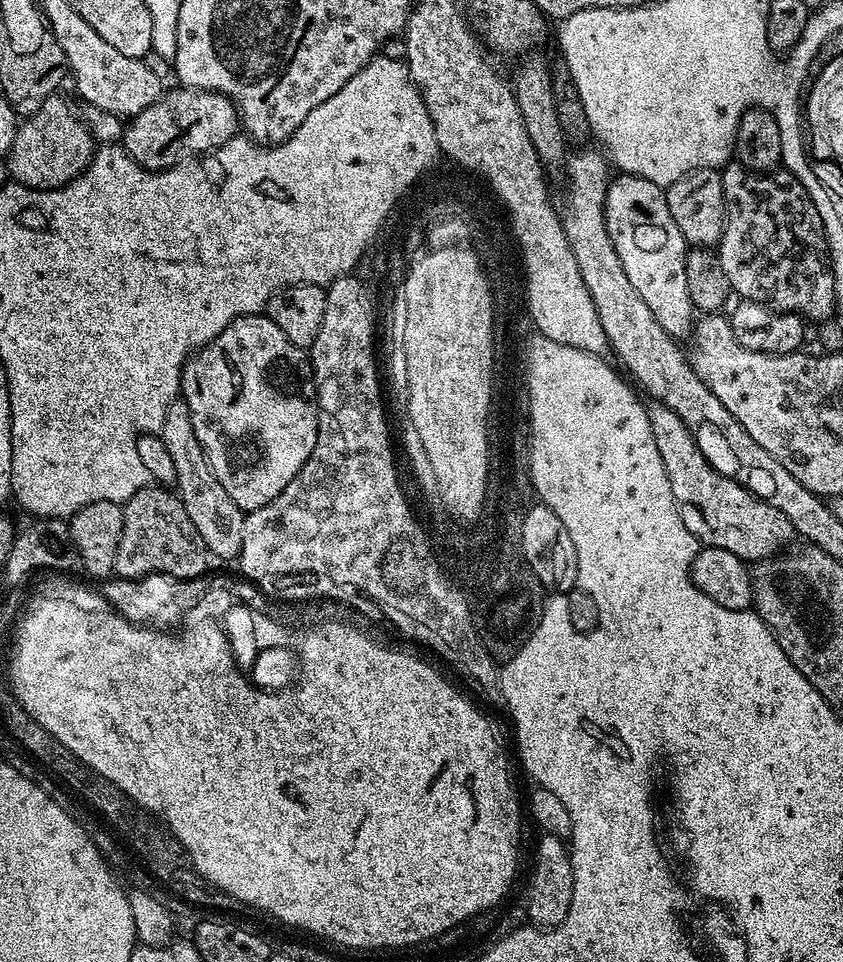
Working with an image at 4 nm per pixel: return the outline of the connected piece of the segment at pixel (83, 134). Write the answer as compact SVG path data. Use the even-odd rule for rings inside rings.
M57 94L46 98L46 102L38 106L36 113L27 117L17 127L14 142L6 154L8 172L12 175L9 177L25 188L65 188L71 180L77 180L87 170L97 151L97 141L92 139L92 131L84 123L81 113L72 109L71 102L64 97L64 94Z

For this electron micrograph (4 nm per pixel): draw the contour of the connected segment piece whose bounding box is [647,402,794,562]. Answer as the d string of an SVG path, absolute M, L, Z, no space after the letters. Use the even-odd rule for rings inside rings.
M652 402L647 405L650 418L650 430L654 430L654 446L658 446L658 454L662 454L666 474L670 478L670 490L676 499L678 510L682 514L682 522L686 522L686 530L694 534L701 545L717 548L718 550L730 550L730 554L737 556L745 562L759 562L783 553L789 547L788 539L794 536L794 529L790 518L782 514L774 506L770 506L765 500L760 500L749 488L744 487L739 479L723 476L718 469L712 468L710 461L704 457L702 449L696 445L693 429L682 422L676 414L665 404Z

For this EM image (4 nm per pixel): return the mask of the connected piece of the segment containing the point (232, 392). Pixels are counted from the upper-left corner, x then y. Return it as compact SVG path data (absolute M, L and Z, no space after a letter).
M266 314L239 316L206 346L204 353L193 352L187 363L193 367L200 361L200 380L204 385L198 392L191 373L185 370L180 380L182 399L190 406L194 434L198 434L198 442L202 442L202 450L218 482L222 482L226 494L234 498L238 507L243 508L245 513L253 512L278 498L278 494L290 486L292 479L311 458L318 442L320 417L316 407L312 361L309 353L294 346L294 342L290 342Z

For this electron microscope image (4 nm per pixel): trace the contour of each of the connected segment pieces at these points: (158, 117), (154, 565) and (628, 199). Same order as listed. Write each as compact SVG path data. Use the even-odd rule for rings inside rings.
M176 86L173 92L165 91L156 103L142 110L138 115L127 121L122 137L122 147L128 157L147 172L162 172L172 167L177 160L189 154L203 154L221 148L233 139L238 132L238 116L228 97L219 94L205 94L198 88Z
M149 486L138 490L124 501L122 542L118 542L118 554L114 558L115 575L122 580L138 580L152 572L177 576L183 580L195 580L205 575L210 553L202 542L202 534L190 522L186 506L179 495L164 486Z
M620 174L609 183L606 202L604 203L604 217L606 226L610 230L610 238L614 242L614 250L618 250L618 258L622 262L622 270L626 270L626 278L630 278L630 286L638 290L642 302L650 306L650 314L658 318L658 326L666 330L673 340L680 342L691 337L694 327L694 309L690 302L690 290L686 290L686 241L678 230L674 218L670 214L668 193L663 187L650 182L641 176Z

